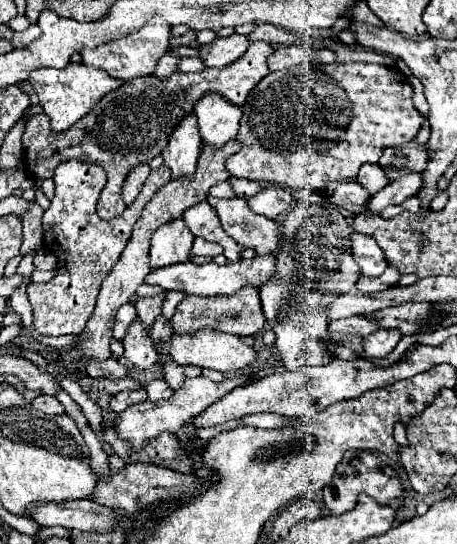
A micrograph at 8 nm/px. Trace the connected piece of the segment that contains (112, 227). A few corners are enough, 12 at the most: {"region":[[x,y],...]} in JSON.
{"region":[[55,169],[42,217],[59,259],[27,295],[41,335],[77,335],[133,225],[169,179],[153,169],[123,215],[105,221],[105,169]]}

